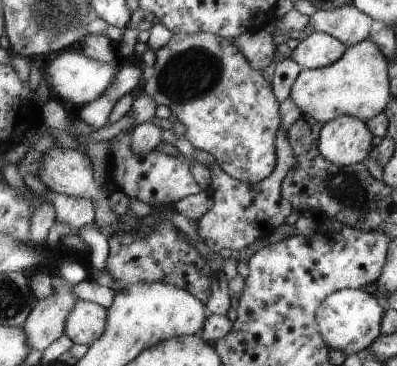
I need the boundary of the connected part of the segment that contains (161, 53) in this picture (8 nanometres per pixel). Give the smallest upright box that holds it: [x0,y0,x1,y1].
[142,32,281,184]

